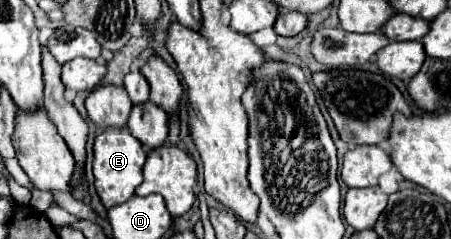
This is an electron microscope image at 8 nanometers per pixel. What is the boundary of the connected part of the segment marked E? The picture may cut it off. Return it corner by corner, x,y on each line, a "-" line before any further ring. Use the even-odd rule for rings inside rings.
126,126
118,128
118,130
104,130
104,132
96,134
96,138
94,138
94,162
92,162
94,186
96,186
96,192
102,198
106,208
122,204
134,194
138,184
142,182
144,162
146,162
144,148
142,148
140,140
136,140

